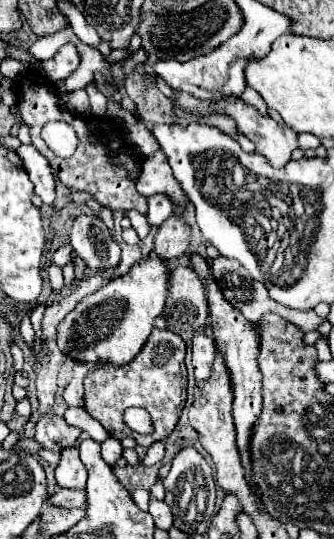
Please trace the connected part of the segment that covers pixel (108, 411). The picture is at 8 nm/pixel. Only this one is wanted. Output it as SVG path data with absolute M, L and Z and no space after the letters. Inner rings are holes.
M154 328L148 336L142 350L136 354L134 360L128 364L114 368L114 366L96 366L90 368L88 376L84 378L84 408L86 412L96 418L114 438L134 438L140 446L152 446L154 442L164 440L176 426L180 412L186 402L186 344L184 340L170 332ZM130 406L146 408L152 416L152 434L138 434L130 430L124 422L124 410Z

